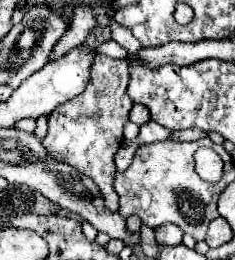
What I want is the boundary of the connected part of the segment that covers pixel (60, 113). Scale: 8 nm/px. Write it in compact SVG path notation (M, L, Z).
M96 56L92 62L92 74L86 90L66 104L58 106L48 116L48 136L44 138L46 152L58 162L66 162L78 172L84 172L94 180L102 192L104 204L110 212L118 212L118 194L112 188L116 166L114 156L122 144L122 126L128 122L132 100L126 94L128 88L128 60L114 60L108 56Z

